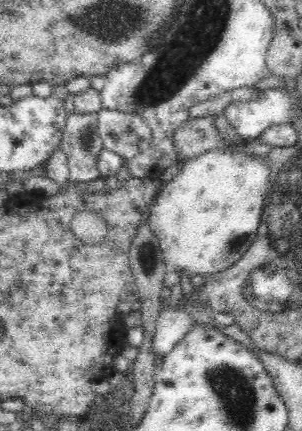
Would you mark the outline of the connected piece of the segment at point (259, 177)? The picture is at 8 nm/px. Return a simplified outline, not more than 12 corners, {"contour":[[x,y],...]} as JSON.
{"contour":[[230,143],[187,159],[147,216],[169,272],[252,245],[270,167]]}

